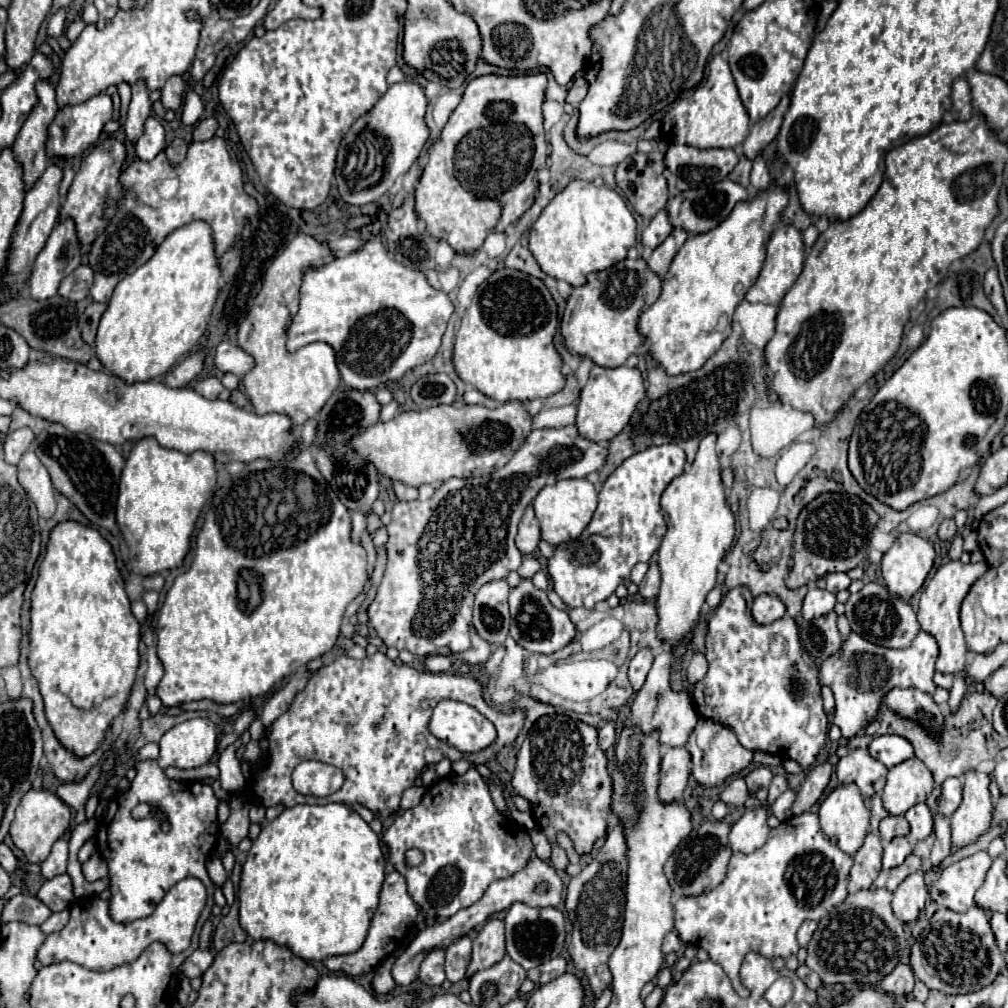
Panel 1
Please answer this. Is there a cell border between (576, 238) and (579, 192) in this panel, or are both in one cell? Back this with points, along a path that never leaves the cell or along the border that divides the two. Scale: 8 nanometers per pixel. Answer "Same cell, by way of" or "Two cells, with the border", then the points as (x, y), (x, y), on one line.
Same cell, by way of (576, 214)

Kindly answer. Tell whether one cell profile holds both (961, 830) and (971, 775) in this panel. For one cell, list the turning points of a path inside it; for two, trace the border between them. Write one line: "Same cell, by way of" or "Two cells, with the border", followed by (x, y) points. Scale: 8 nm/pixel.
Same cell, by way of (966, 823)

